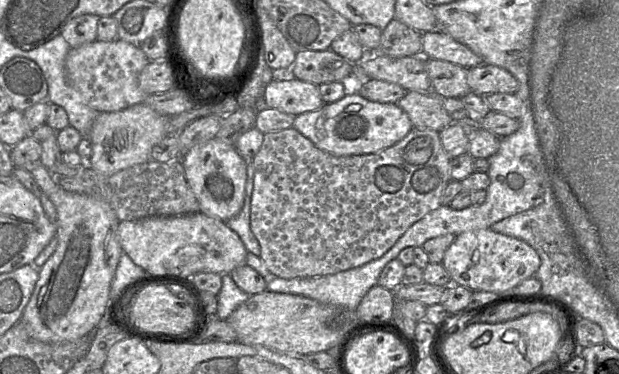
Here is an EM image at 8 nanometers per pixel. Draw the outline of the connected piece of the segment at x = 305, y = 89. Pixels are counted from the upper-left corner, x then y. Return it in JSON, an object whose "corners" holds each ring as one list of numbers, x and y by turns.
{"corners":[[294,78,272,80,266,87,263,105,297,116,304,112,316,111,324,105,316,84]]}

